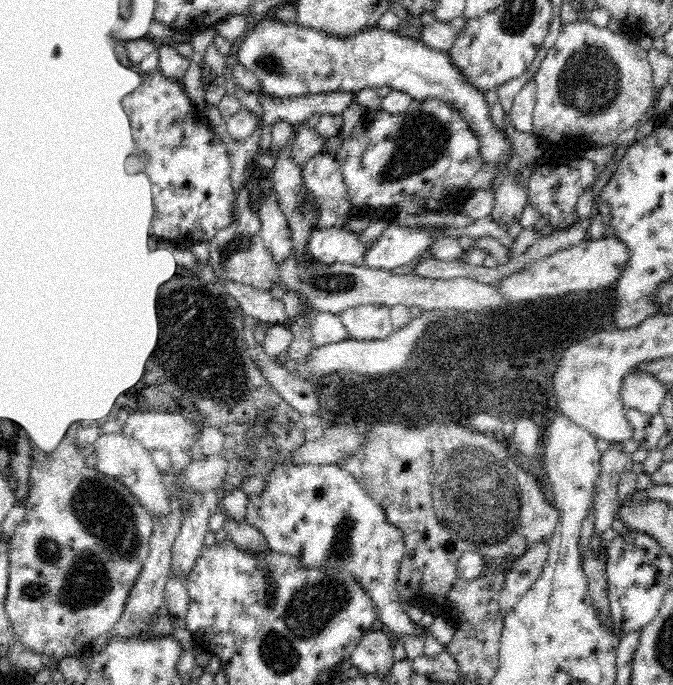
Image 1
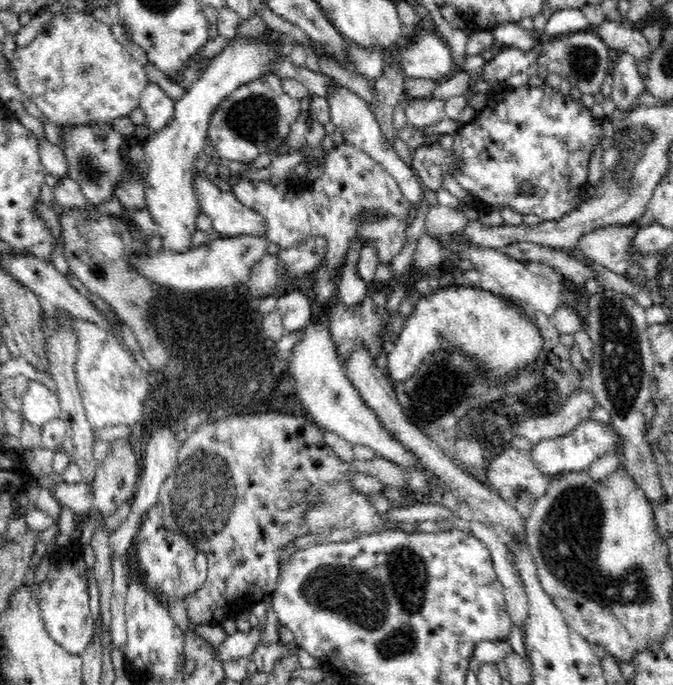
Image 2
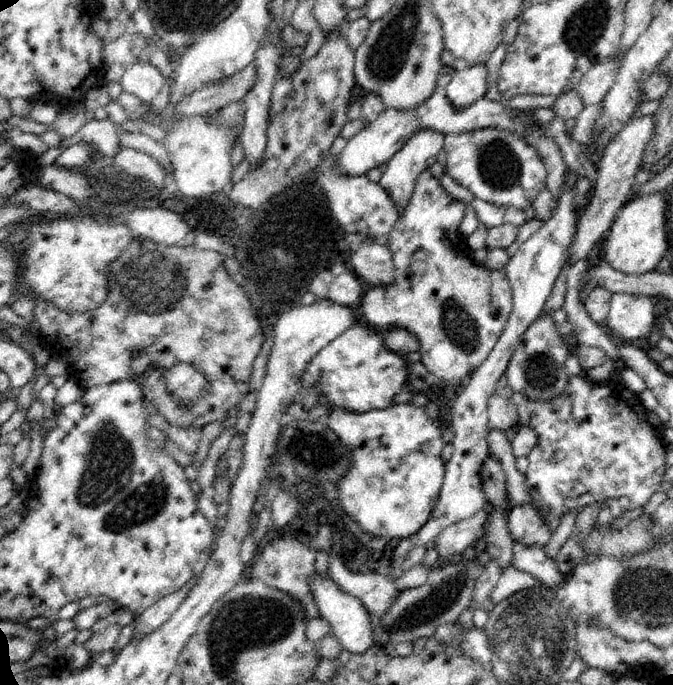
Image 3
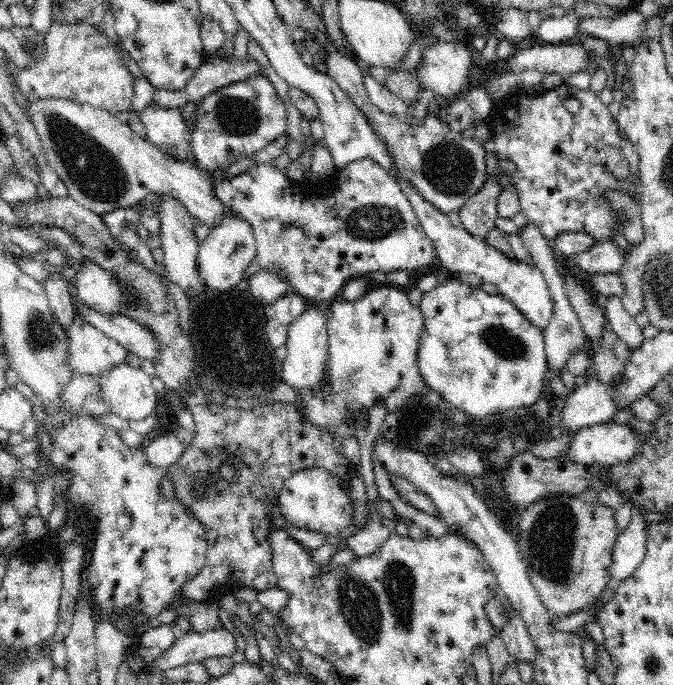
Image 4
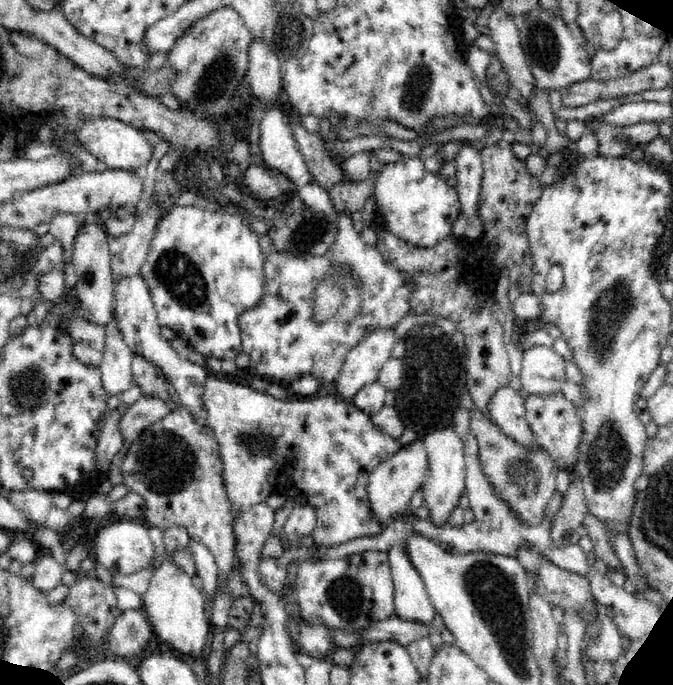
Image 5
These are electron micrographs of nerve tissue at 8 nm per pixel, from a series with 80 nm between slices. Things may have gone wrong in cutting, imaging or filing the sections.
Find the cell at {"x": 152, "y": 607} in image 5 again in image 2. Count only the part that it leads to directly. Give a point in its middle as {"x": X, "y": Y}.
{"x": 368, "y": 19}

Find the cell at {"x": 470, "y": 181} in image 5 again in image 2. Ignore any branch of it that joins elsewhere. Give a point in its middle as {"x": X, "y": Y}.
{"x": 396, "y": 605}

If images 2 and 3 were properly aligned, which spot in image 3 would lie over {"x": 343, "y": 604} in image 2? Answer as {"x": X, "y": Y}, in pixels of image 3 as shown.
{"x": 96, "y": 464}

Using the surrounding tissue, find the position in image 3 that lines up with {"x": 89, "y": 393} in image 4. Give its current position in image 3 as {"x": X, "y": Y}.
{"x": 187, "y": 139}

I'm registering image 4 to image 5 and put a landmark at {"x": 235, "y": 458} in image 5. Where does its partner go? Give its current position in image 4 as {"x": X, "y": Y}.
{"x": 386, "y": 197}

